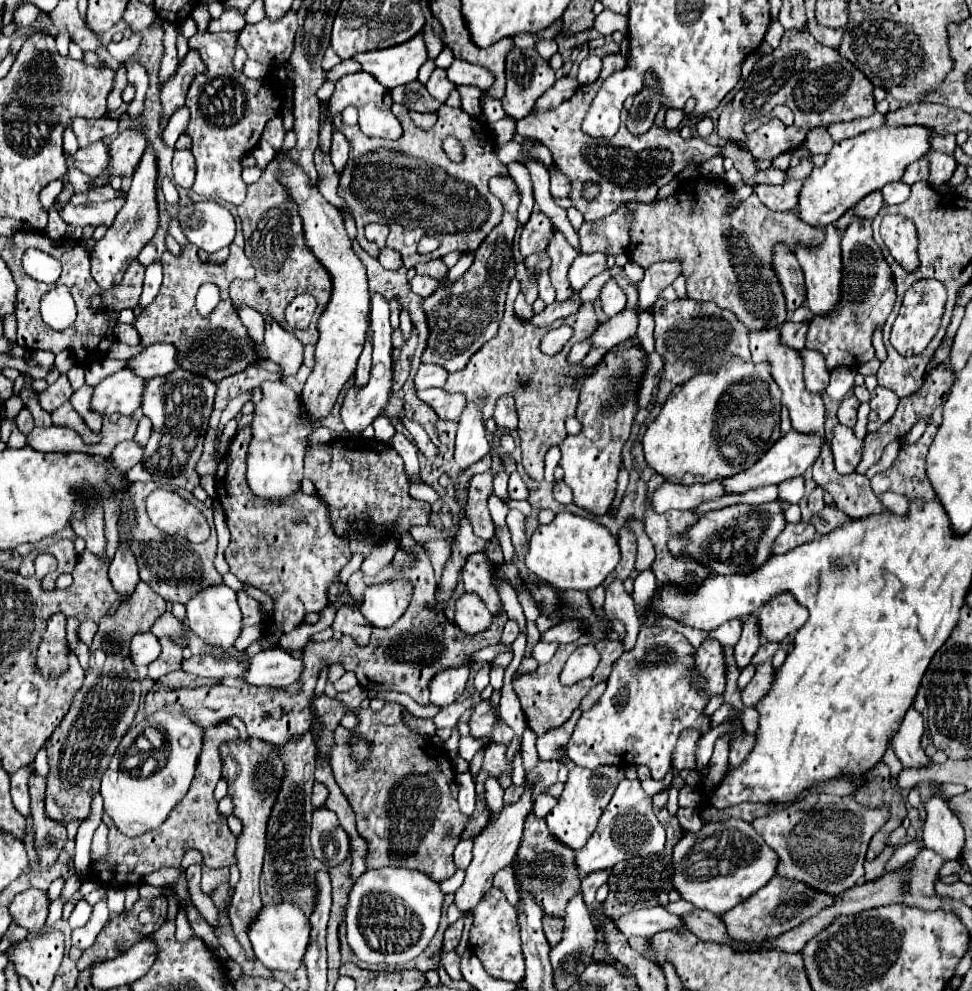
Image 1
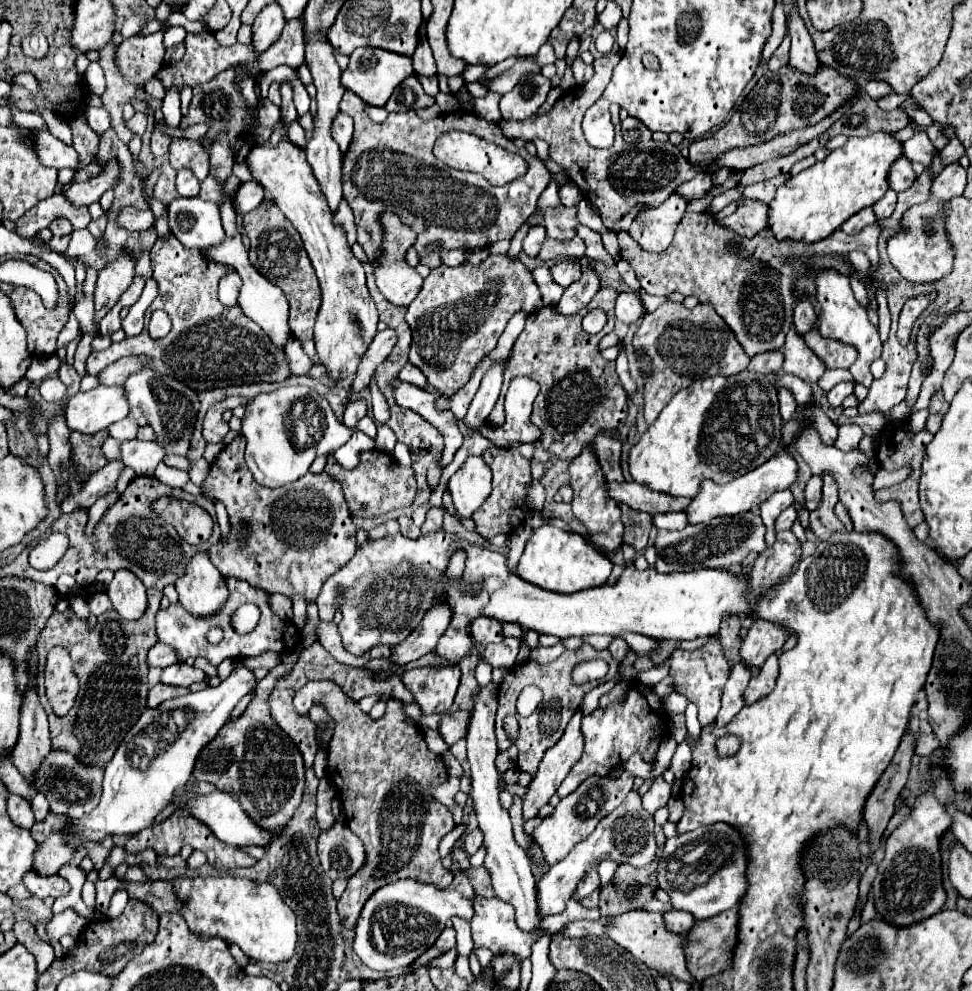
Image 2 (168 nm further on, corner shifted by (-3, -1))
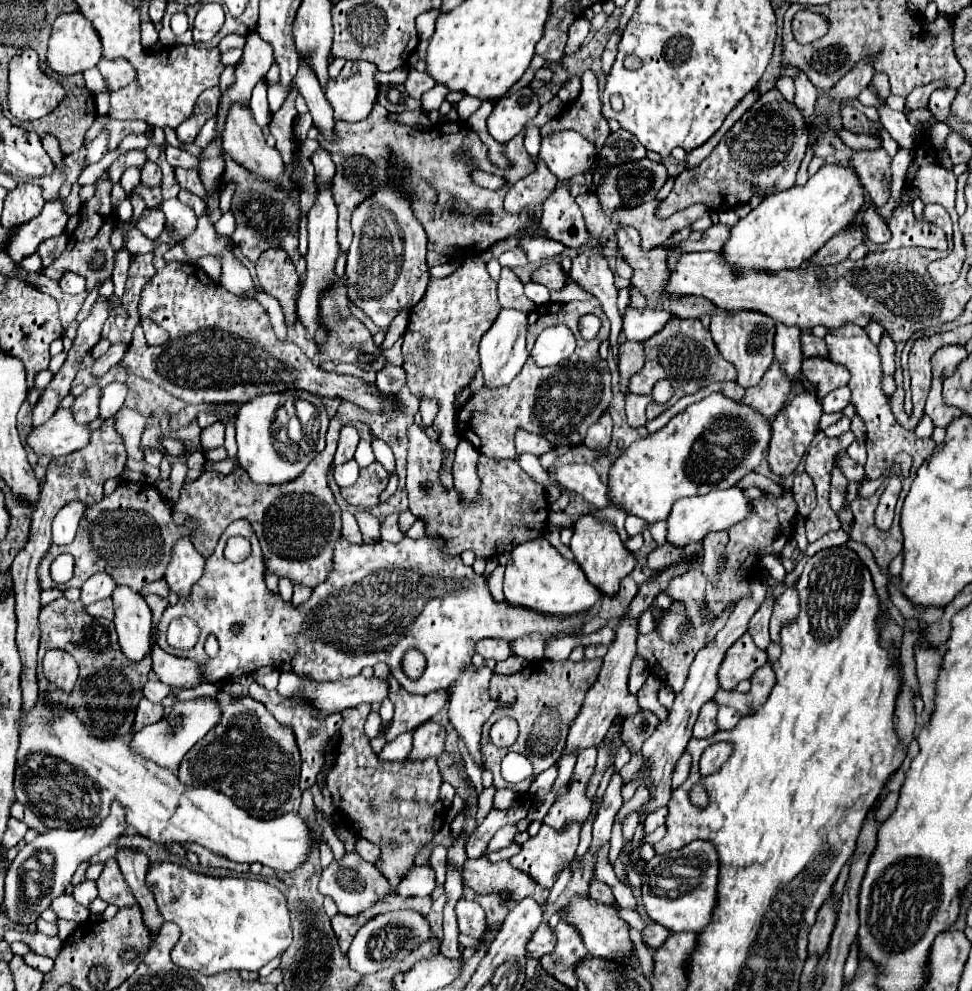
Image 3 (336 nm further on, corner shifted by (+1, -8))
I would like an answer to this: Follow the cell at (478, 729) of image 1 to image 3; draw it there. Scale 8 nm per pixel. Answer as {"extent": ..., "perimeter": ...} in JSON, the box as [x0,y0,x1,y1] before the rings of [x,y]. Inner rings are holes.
{"extent":[407,722,445,762],"perimeter":[[[425,722],[413,732],[413,748],[407,760],[423,762],[427,758],[437,758],[445,746],[445,730],[437,722]]]}

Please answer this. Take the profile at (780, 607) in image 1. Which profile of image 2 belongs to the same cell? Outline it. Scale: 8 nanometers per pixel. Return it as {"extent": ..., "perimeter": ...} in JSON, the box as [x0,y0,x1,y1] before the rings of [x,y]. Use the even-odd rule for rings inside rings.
{"extent":[741,619,789,667],"perimeter":[[[767,619],[755,621],[741,645],[741,661],[749,667],[761,667],[769,655],[779,651],[789,639],[789,631],[781,623],[771,623]]]}

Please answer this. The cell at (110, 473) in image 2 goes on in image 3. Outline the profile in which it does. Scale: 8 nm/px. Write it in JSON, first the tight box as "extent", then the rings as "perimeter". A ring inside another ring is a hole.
{"extent":[53,502,85,546],"perimeter":[[[71,502],[57,512],[53,520],[53,544],[63,546],[73,542],[79,520],[83,518],[83,510],[85,510],[83,502]]]}

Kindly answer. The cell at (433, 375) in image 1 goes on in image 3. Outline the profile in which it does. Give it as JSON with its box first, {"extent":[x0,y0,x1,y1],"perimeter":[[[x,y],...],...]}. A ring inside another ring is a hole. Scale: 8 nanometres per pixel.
{"extent":[377,366,405,394],"perimeter":[[[385,366],[377,372],[377,390],[383,394],[395,394],[405,384],[405,370],[401,366]]]}

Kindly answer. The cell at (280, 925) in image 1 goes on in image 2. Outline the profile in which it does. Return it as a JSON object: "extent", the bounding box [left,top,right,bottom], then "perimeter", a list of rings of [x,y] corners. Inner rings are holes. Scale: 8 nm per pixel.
{"extent":[173,877,297,963],"perimeter":[[[179,877],[173,883],[183,901],[183,917],[193,933],[223,937],[235,943],[257,963],[283,963],[295,955],[297,917],[271,883],[255,883],[241,877]]]}

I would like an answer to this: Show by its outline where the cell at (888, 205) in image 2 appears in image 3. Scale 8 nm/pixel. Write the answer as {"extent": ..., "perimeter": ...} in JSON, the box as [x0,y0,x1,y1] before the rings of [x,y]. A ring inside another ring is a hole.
{"extent":[863,206,891,244],"perimeter":[[[873,206],[865,212],[865,218],[863,222],[867,224],[867,240],[875,242],[875,244],[885,244],[891,240],[891,232],[889,228],[883,224],[883,220],[875,214]]]}

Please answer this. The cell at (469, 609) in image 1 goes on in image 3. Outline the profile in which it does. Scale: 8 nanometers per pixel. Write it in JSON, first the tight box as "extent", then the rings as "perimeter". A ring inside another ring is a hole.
{"extent":[477,638,511,660],"perimeter":[[[487,638],[487,640],[481,640],[477,642],[477,654],[481,654],[483,658],[493,658],[493,660],[507,660],[511,656],[511,648],[509,648],[509,642],[507,640],[493,640],[493,638]]]}

